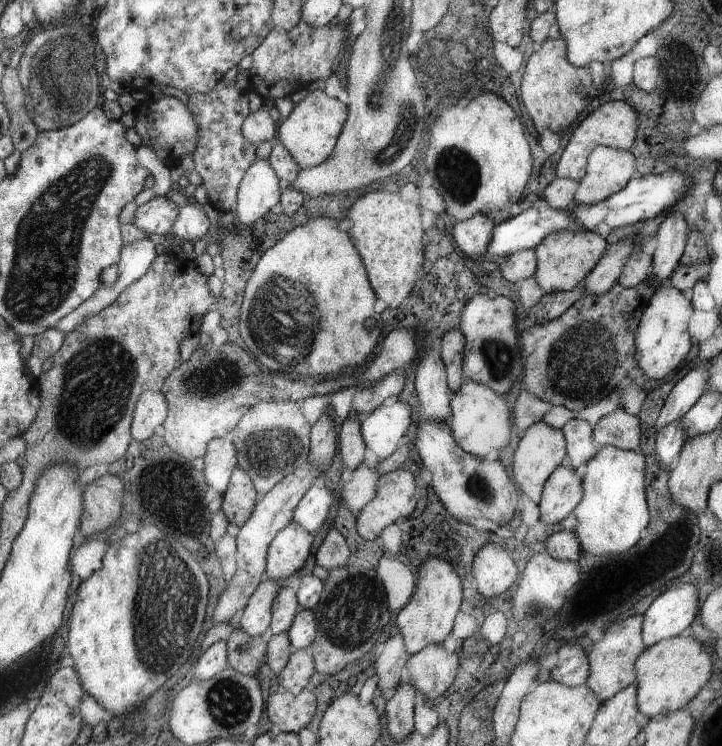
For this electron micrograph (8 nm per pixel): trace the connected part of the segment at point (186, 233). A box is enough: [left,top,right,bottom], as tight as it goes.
[173,202,211,242]

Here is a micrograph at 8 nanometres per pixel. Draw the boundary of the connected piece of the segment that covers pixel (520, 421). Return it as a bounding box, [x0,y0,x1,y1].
[513,388,551,434]

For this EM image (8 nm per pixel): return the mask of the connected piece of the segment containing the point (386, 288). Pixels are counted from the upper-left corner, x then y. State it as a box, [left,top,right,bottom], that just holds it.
[347,192,427,310]

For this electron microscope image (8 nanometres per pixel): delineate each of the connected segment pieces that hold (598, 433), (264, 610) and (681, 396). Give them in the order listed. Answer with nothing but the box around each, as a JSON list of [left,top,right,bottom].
[[591,408,639,452],[239,580,283,636],[653,366,705,434]]

